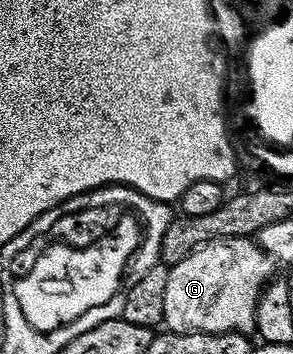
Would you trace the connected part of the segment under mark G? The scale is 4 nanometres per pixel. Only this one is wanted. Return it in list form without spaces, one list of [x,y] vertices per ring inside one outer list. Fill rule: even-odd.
[[[253,237],[215,239],[188,253],[167,275],[164,328],[170,333],[252,334],[257,328],[257,306],[274,276],[273,265],[275,258]]]

